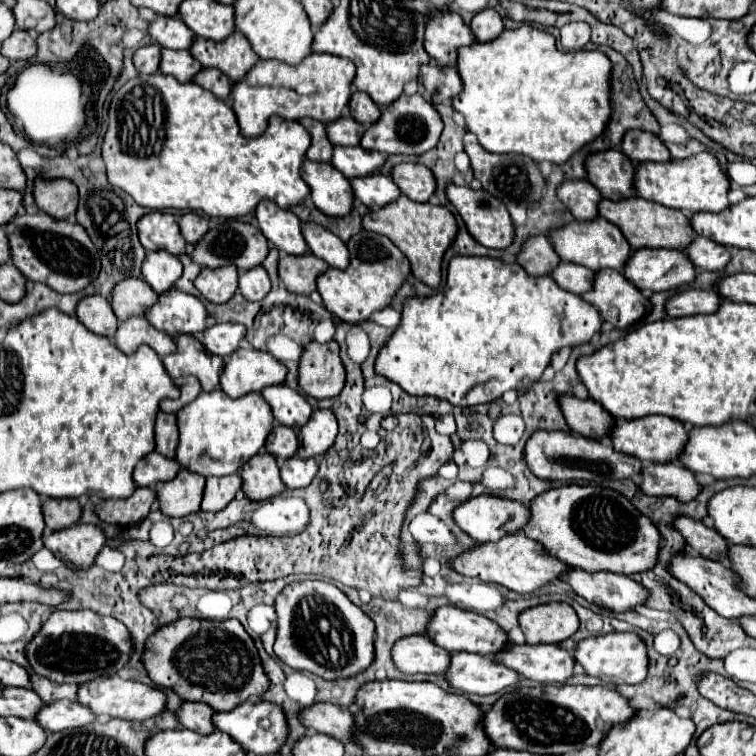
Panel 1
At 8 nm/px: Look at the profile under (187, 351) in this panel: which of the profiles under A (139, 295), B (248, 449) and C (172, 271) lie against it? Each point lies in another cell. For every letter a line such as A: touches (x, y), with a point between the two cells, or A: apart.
A: apart
B: touches (210, 390)
C: apart

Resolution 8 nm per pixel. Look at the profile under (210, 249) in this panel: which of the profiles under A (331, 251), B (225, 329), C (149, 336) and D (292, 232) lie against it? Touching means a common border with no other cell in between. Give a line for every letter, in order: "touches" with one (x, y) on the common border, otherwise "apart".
A: apart
B: apart
C: apart
D: touches (262, 232)

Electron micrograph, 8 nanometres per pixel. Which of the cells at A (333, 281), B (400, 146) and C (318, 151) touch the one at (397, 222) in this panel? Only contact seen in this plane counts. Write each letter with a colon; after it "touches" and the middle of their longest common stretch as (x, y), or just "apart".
A: touches (394, 244)
B: apart
C: apart

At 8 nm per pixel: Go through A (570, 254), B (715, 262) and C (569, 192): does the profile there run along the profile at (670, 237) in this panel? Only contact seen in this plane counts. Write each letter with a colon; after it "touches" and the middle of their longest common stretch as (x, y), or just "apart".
A: touches (619, 229)
B: touches (690, 243)
C: touches (597, 207)

